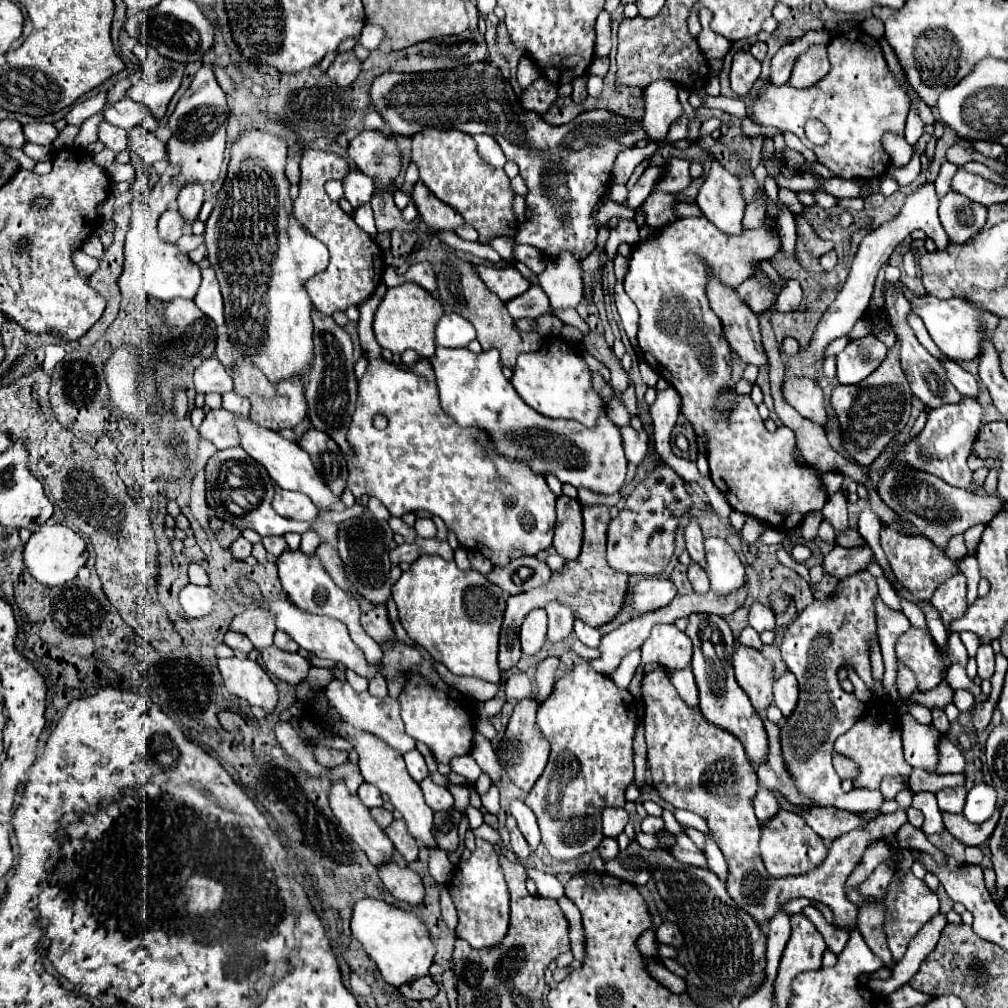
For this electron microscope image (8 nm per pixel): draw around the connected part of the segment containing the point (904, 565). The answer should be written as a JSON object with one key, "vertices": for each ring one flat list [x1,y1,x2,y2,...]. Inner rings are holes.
{"vertices":[[885,525,881,529,881,547,883,547,883,551,885,551,885,555,891,563,891,569,895,573,895,577,917,599,929,601,931,593,935,593,935,589,943,581,947,581,947,577,953,577,955,573,959,573,957,563,951,561,949,557,945,557,945,553,941,553,933,541,927,541,921,535,903,535,899,531,893,531,893,527]]}

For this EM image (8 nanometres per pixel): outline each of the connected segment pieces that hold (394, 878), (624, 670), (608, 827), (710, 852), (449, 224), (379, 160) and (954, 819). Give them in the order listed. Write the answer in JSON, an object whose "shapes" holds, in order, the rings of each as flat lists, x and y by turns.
{"shapes":[[[397,853,395,857,391,857,387,865,379,865,377,869,379,869,381,881,385,883,385,887,393,897,407,901,409,905,419,905,423,901,425,889,423,889,421,877,409,867,401,867]],[[639,649,633,651,633,653,628,653,627,657,621,661,619,669,611,673,611,679,615,681,615,685,619,688,627,689,633,673,635,673,635,669,639,667,639,663,641,663,641,651]],[[605,809,603,811,603,835,617,837,619,833,623,833,627,821,629,821,629,813,625,809]],[[705,835,705,859,707,859,707,869,711,869,719,879,725,881,727,877,727,863,723,859,723,853,719,849,711,849,711,843,715,843,709,835]],[[417,181,413,185,411,199,413,199,419,215,423,217,423,221,425,221,425,225,429,229,449,229,449,231,453,231,455,227,459,227,461,223,465,223,463,217,459,217,459,213,455,213,455,209,451,209,449,205,445,205,443,201,439,201,423,185,423,181]],[[365,129,349,143,349,157,367,177,373,179,373,193,395,189,393,181,401,171,401,151,393,135]],[[999,809,995,811,995,815,993,815,989,821,985,821,985,823,981,823,981,825,969,823,963,815,943,813,943,825,945,825,945,829,947,829,957,841,961,841,961,843,965,843,965,845,983,845,983,843,991,837,997,821,999,821]]]}

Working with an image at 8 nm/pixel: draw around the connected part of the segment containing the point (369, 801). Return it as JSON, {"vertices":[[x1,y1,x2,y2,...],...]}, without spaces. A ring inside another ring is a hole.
{"vertices":[[363,783,363,785,359,787,357,795,359,795,359,799,361,799,367,807,381,807,381,805,383,805,381,791,379,791,375,785,371,785,371,783]]}

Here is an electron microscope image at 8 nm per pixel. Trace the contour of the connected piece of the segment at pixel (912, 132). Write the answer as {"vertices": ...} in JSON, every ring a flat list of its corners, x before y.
{"vertices":[[909,109,909,117,907,117,907,127,905,127,905,139,915,145,917,139,923,135,923,127,925,123,921,121,921,117,917,115,915,109]]}

